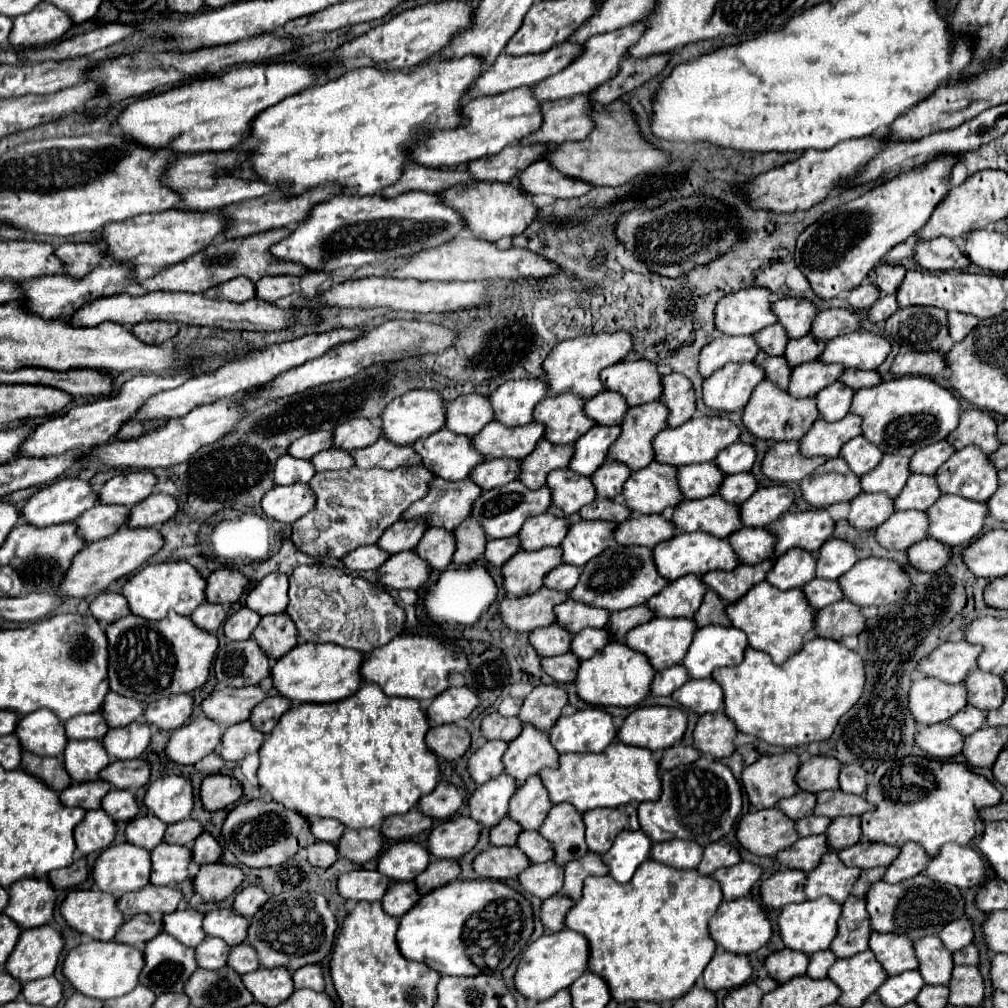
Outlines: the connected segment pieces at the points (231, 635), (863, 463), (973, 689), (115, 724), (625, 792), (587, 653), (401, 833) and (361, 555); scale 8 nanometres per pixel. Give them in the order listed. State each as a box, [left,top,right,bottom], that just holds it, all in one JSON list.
[[225,606,261,640],[841,436,883,476],[965,670,1007,712],[101,692,145,728],[539,740,661,812],[571,628,611,660],[381,808,435,840],[343,544,391,570]]

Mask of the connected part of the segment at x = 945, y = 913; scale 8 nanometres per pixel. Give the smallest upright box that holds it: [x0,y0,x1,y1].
[867,874,965,940]

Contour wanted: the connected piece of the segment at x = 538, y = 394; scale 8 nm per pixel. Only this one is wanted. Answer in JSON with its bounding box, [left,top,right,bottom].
[491,380,549,426]

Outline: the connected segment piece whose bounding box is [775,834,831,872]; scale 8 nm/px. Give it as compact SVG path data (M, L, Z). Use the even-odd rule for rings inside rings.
M819 834L819 836L801 838L791 848L779 852L775 858L787 868L797 868L797 870L803 870L803 872L811 872L813 868L817 868L817 864L821 864L821 858L829 852L831 852L831 848L829 848L827 836Z

